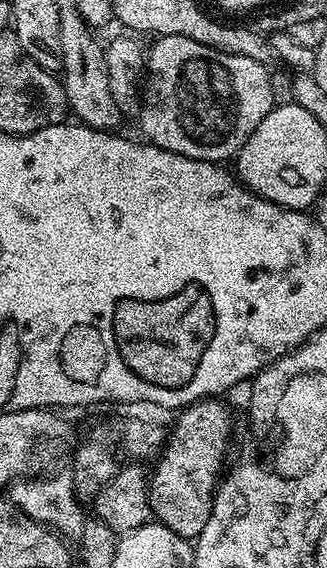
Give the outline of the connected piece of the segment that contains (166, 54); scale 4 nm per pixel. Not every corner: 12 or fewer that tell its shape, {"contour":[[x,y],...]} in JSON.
{"contour":[[159,36],[144,61],[147,139],[233,158],[276,104],[271,70]]}

